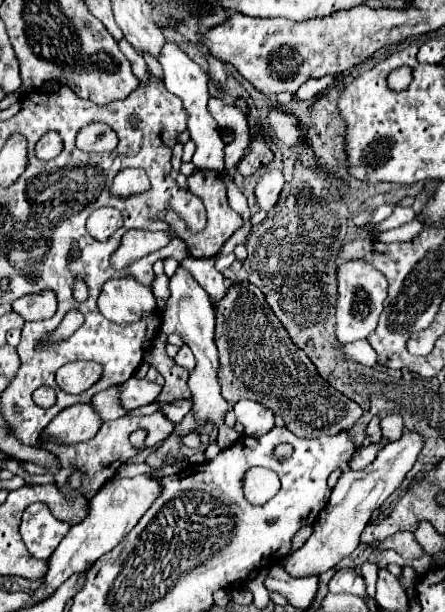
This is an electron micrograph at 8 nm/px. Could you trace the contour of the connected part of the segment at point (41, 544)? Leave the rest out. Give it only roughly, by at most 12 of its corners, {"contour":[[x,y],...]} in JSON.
{"contour":[[45,503],[23,511],[21,537],[35,559],[47,561],[71,523]]}

